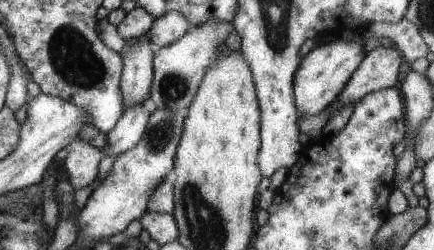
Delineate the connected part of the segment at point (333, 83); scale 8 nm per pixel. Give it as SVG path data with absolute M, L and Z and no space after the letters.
M365 32L364 36L360 36L356 42L355 40L331 40L331 42L322 42L312 50L309 50L300 60L299 67L292 81L293 106L295 106L297 118L300 119L300 117L306 115L317 115L337 99L341 90L346 86L347 80L350 80L351 74L355 71L355 68L357 68L359 62L361 62L366 54L359 42L361 37L365 38L366 35L367 32Z

